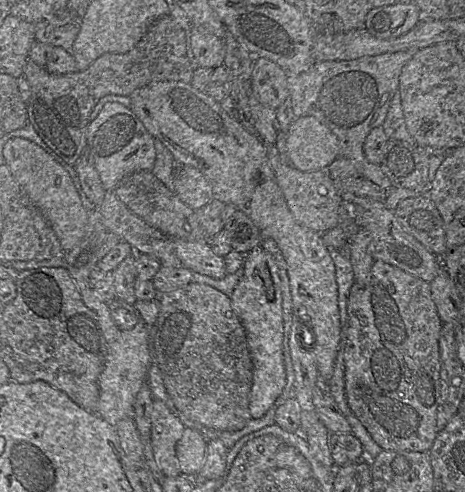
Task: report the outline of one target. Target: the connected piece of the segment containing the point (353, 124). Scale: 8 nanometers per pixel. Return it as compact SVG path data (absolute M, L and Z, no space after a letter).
M418 50L385 53L354 60L316 62L308 70L288 76L287 84L293 113L297 117L312 116L325 124L337 137L340 156L347 158L360 176L385 191L391 182L381 165L370 163L363 146L373 128L380 127L387 115L392 98L398 90L403 66Z

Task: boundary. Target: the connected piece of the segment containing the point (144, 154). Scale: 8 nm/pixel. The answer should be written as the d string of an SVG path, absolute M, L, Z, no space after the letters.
M116 102L105 104L98 116L88 124L87 148L106 192L113 191L117 183L130 173L151 171L156 159L155 138L131 109Z

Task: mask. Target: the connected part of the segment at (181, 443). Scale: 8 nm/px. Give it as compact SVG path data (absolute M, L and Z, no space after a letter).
M185 428L176 446L176 456L183 476L199 475L206 459L207 442L204 436Z

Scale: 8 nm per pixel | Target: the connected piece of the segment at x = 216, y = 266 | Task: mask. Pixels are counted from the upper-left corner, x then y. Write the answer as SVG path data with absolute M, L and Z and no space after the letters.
M172 238L174 250L183 267L193 273L206 275L214 279L226 276L224 257L214 253L209 241L188 241L181 238Z

